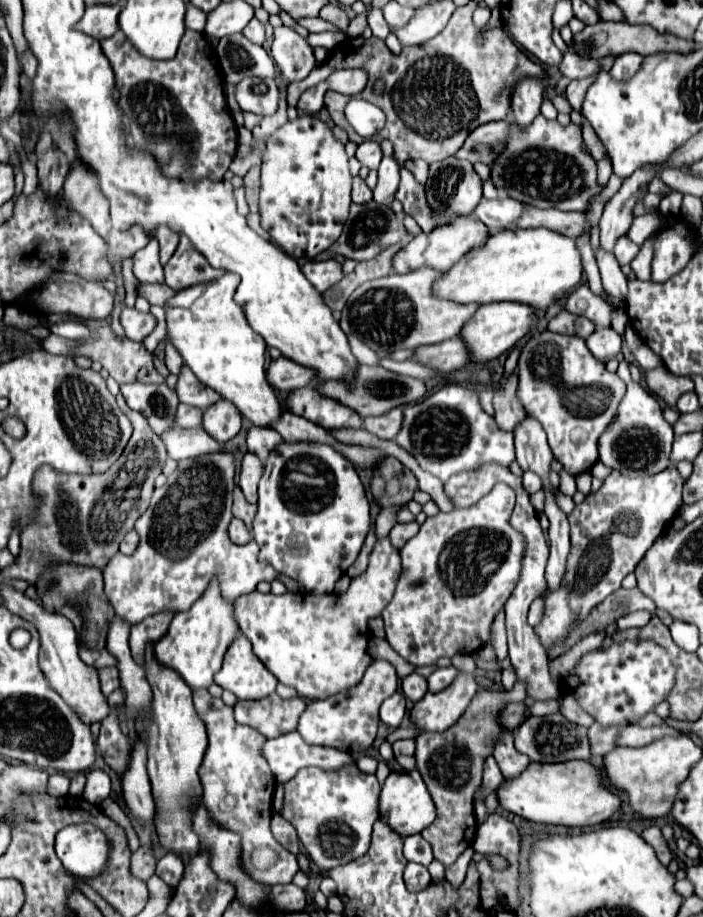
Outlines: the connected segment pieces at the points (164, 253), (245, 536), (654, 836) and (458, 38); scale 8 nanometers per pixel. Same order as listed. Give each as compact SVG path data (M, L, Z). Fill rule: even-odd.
M160 226L154 236L160 242L160 264L164 266L172 258L172 254L176 252L176 248L178 248L178 236L166 226Z
M232 518L228 532L230 532L230 540L234 540L234 544L246 544L252 540L252 534L246 530L244 522L238 518Z
M658 826L646 828L646 830L642 832L642 838L654 848L658 860L660 860L664 866L668 866L668 862L672 860L672 854L670 854L670 848L668 848L668 844L666 844L666 840L664 840L660 828L658 828Z
M476 2L458 8L436 38L416 48L404 48L400 56L394 56L378 38L356 38L354 42L346 38L306 80L288 86L288 106L296 108L300 94L326 80L334 70L360 68L368 74L368 86L358 96L376 104L386 114L386 126L372 136L374 142L390 140L400 164L412 158L422 158L432 164L452 156L474 128L508 116L510 88L518 76L546 76L542 66L534 64L510 40L502 26L480 32L472 22L476 8ZM378 78L386 82L382 96L374 96L372 92L372 82Z

